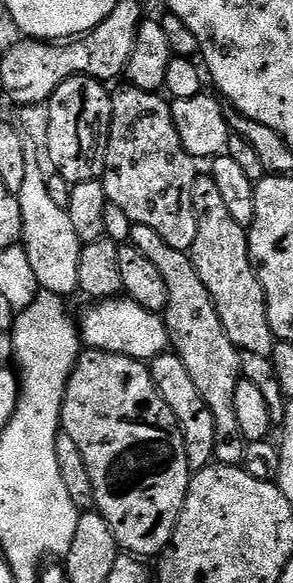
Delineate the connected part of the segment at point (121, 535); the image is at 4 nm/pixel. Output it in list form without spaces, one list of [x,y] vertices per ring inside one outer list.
[[[86,351],[77,361],[66,387],[60,427],[79,446],[79,454],[83,454],[87,474],[91,474],[96,511],[115,534],[118,549],[137,558],[164,553],[173,539],[189,493],[191,469],[181,428],[167,402],[161,400],[148,367],[140,360],[119,354]]]

